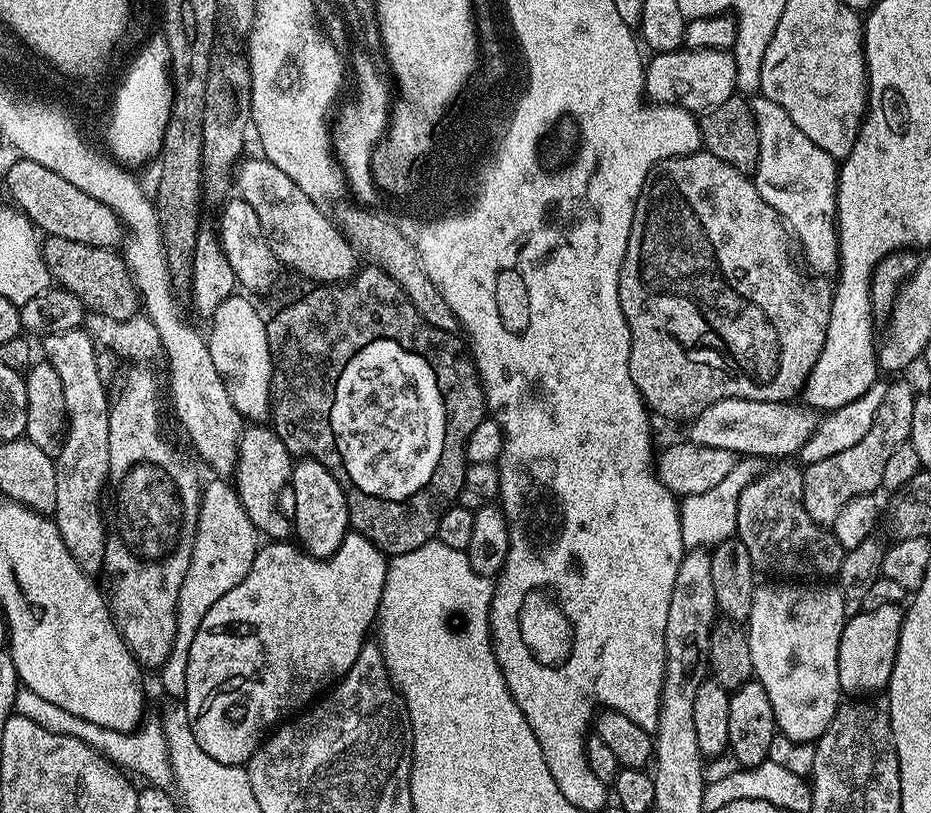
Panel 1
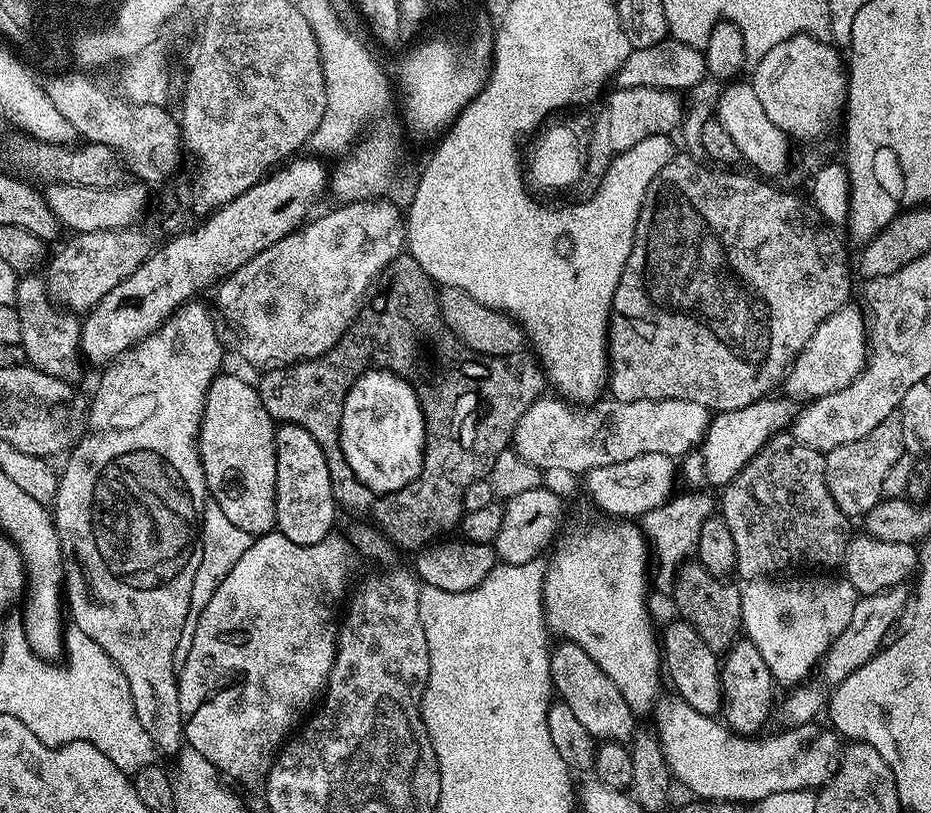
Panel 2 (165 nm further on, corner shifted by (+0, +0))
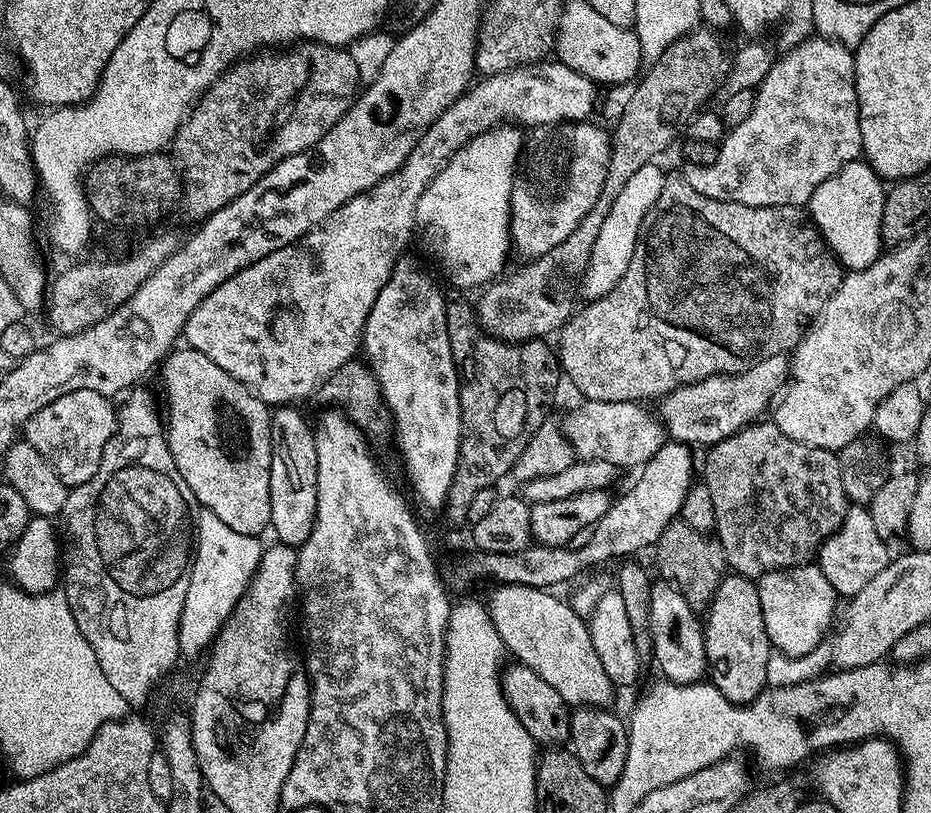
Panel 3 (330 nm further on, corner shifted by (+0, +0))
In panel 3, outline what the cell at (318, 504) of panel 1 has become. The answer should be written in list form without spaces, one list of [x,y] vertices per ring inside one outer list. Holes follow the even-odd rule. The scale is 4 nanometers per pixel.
[[[276,406],[271,409],[272,417],[272,465],[270,466],[270,518],[272,519],[271,531],[276,531],[275,539],[281,544],[299,546],[310,538],[310,530],[314,530],[314,518],[316,517],[316,503],[318,502],[318,454],[316,453],[316,433],[313,425],[299,412],[296,406]]]

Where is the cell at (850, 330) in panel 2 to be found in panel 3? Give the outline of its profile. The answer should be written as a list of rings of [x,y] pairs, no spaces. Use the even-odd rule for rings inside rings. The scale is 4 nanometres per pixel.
[[[779,352],[754,366],[730,376],[711,376],[681,388],[675,388],[659,401],[658,417],[665,433],[685,446],[711,446],[730,438],[739,428],[757,423],[769,411],[778,393],[790,379],[790,360]]]

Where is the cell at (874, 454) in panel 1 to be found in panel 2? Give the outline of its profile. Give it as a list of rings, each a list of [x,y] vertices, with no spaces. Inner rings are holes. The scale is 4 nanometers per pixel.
[[[896,414],[878,422],[878,426],[874,426],[866,438],[858,438],[858,442],[846,442],[827,452],[824,457],[824,477],[830,498],[834,498],[838,510],[845,512],[849,518],[864,517],[882,499],[882,482],[886,474],[894,467],[894,462],[905,455],[902,422]]]

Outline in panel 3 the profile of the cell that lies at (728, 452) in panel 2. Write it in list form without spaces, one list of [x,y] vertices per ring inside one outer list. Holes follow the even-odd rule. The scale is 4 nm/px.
[[[665,442],[652,458],[642,466],[642,473],[636,480],[636,488],[628,496],[613,499],[612,504],[598,518],[594,526],[596,542],[602,548],[602,556],[608,560],[612,552],[640,552],[644,544],[655,546],[660,537],[660,529],[677,519],[682,510],[684,495],[692,488],[691,447],[679,442]]]

